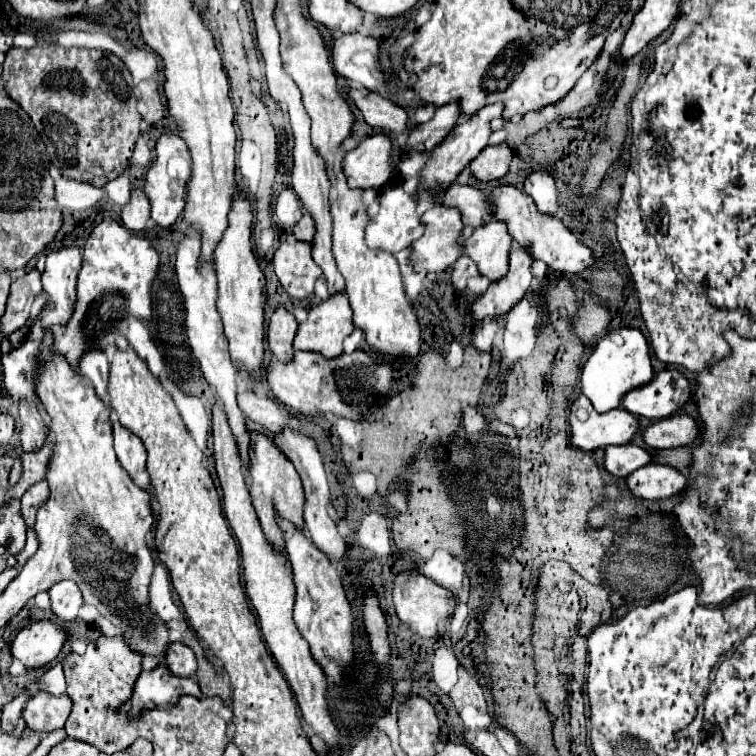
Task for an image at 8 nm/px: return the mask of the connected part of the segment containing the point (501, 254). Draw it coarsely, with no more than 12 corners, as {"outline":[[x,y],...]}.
{"outline":[[491,219],[465,241],[481,275],[497,281],[509,271],[505,223]]}

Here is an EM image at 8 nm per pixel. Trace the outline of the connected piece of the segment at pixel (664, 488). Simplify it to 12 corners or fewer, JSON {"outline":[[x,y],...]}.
{"outline":[[649,463],[627,485],[641,499],[673,499],[689,479],[675,467]]}

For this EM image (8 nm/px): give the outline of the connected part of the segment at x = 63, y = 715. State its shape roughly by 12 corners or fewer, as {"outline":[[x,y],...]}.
{"outline":[[41,691],[23,719],[35,733],[65,725],[73,699]]}

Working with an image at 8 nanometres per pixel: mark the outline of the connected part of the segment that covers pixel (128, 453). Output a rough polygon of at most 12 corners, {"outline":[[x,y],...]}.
{"outline":[[113,425],[117,459],[131,475],[145,471],[147,451],[137,435]]}

